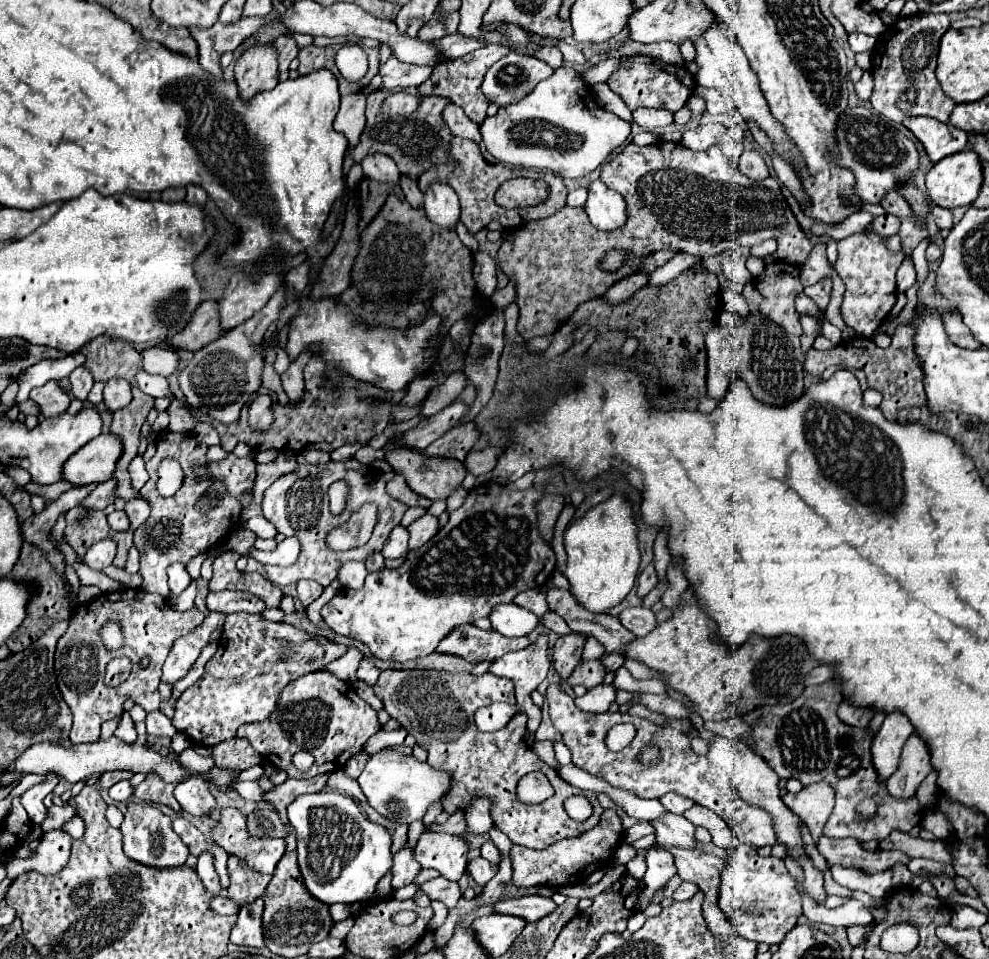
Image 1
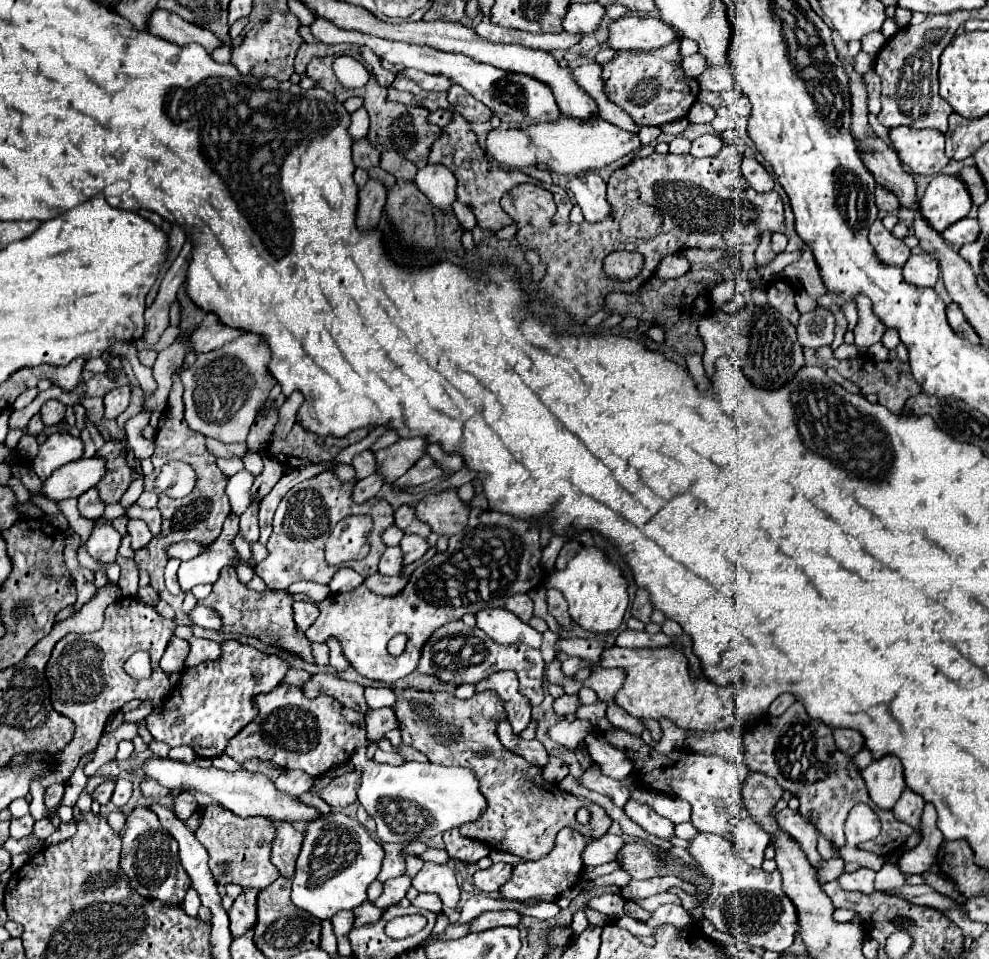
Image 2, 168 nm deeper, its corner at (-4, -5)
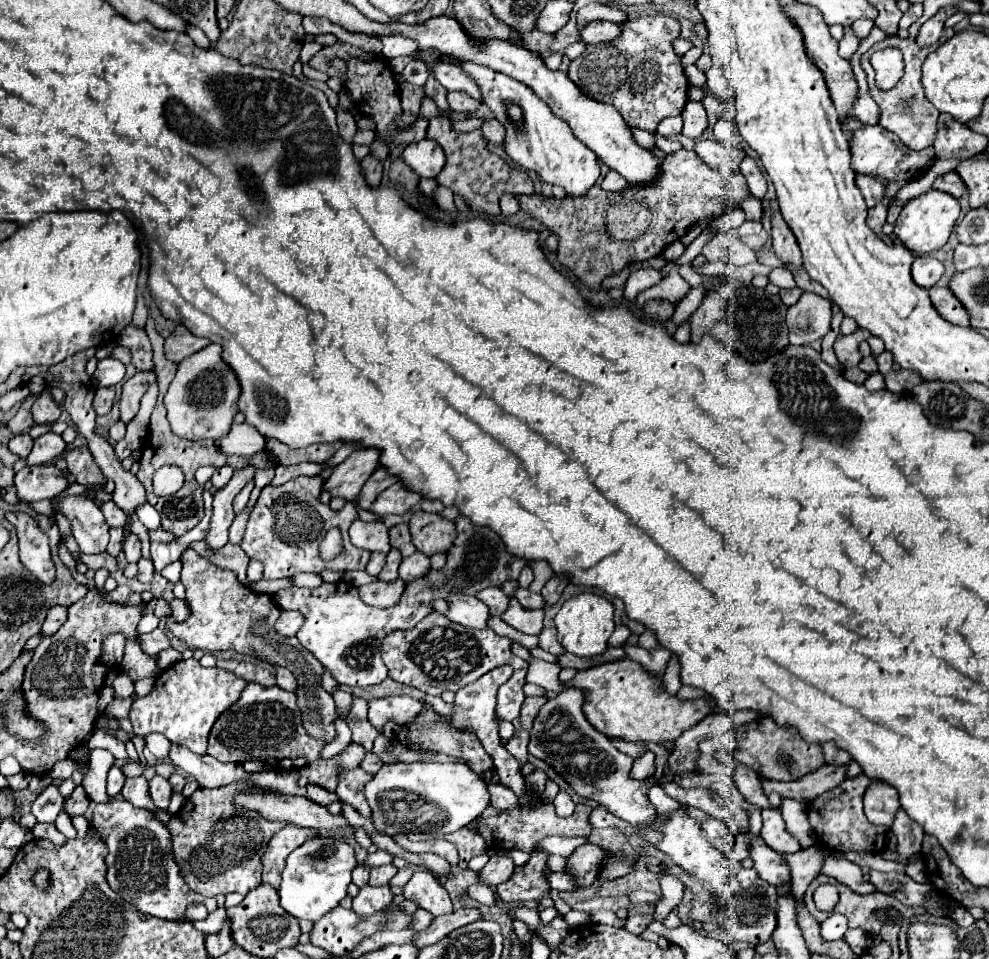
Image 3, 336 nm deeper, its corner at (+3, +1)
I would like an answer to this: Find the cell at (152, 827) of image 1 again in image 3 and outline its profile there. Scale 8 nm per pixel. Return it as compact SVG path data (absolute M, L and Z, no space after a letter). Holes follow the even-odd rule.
M112 800L108 804L96 804L90 826L108 848L106 880L110 888L134 904L142 914L164 920L180 920L184 918L184 910L194 902L204 904L208 912L216 910L216 898L210 898L208 904L204 896L192 892L192 888L188 888L182 880L172 854L170 832L164 824L160 824L160 818L154 812L136 808L126 800Z

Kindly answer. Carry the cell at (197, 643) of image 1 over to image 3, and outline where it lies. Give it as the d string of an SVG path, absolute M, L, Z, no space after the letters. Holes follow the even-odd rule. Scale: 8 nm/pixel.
M156 628L156 630L154 630L154 632L150 632L150 634L142 634L142 636L140 636L140 644L138 644L138 646L142 648L142 652L144 652L144 654L154 656L154 654L160 654L162 650L170 648L170 642L168 642L168 638L166 638L164 630Z

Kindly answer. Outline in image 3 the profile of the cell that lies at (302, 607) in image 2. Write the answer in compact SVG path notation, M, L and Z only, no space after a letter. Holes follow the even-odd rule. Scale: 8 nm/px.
M286 610L286 612L282 612L282 614L280 614L280 618L276 620L274 628L276 628L276 632L278 632L280 636L290 638L290 636L294 636L294 634L300 630L302 622L304 622L304 616L302 616L300 612Z

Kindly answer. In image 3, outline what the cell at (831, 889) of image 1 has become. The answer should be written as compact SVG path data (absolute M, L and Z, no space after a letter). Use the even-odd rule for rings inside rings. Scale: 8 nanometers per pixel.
M764 808L762 810L764 826L760 830L760 838L778 854L792 854L800 850L800 844L794 836L790 836L784 828L784 820L780 816L780 810Z

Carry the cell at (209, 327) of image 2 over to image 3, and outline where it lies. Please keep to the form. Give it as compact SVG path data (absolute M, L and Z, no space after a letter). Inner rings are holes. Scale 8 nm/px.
M176 326L176 330L164 342L164 356L174 364L180 364L184 358L202 350L208 344L210 342L206 338L196 338L184 326Z

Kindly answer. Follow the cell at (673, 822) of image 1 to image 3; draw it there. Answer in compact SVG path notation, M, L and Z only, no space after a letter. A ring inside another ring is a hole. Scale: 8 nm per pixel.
M576 688L562 690L554 700L548 700L534 718L528 752L534 758L550 764L584 802L594 800L596 804L604 806L608 812L630 824L652 822L656 808L648 800L648 786L654 784L656 778L648 778L646 782L630 778L634 760L614 748L614 744L606 736L592 728L582 712L582 702L584 696Z

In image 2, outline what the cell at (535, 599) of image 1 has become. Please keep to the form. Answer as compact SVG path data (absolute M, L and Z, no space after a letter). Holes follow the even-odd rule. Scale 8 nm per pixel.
M515 594L507 600L505 604L507 610L511 610L517 618L521 618L523 622L529 622L533 616L533 600L527 594Z

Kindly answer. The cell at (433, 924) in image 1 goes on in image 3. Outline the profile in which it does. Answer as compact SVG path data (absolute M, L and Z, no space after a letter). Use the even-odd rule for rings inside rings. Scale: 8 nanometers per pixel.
M418 910L416 914L414 914L414 920L412 920L412 924L410 924L410 928L412 930L424 930L424 928L428 928L430 926L430 920L432 920L434 916L430 914L430 912L426 912L426 910Z

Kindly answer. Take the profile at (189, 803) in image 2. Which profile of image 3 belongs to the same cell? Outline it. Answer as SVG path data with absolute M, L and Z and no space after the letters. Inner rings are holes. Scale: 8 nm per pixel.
M154 776L150 782L148 782L148 792L152 796L152 802L156 804L156 808L160 810L166 810L168 804L170 804L170 796L172 796L172 786L166 778L162 776Z

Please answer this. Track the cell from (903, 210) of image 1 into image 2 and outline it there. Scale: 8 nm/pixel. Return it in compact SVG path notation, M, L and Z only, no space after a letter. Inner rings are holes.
M877 186L875 190L875 202L877 202L877 208L881 212L889 212L889 214L897 214L899 212L899 200L893 192L889 192L887 188L883 186Z

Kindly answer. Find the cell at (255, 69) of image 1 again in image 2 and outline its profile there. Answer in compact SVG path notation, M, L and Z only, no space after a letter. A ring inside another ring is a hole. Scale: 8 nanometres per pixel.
M273 12L267 22L257 24L251 32L247 32L243 44L239 48L233 50L231 56L231 64L241 72L241 74L251 74L255 78L275 78L275 80L289 80L293 74L293 60L295 54L299 50L299 46L303 44L301 36L297 34L299 28L299 20L295 14L287 12Z

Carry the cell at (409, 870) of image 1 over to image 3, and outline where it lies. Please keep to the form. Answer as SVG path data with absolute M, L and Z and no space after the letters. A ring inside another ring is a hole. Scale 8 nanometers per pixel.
M364 886L352 900L352 910L364 920L392 902L392 892L388 886Z

